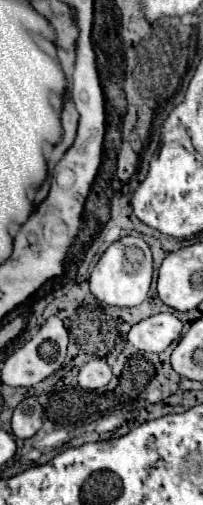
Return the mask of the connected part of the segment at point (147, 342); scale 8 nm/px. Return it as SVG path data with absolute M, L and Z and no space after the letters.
M154 314L130 328L128 342L144 352L162 352L180 336L182 326L174 314Z

